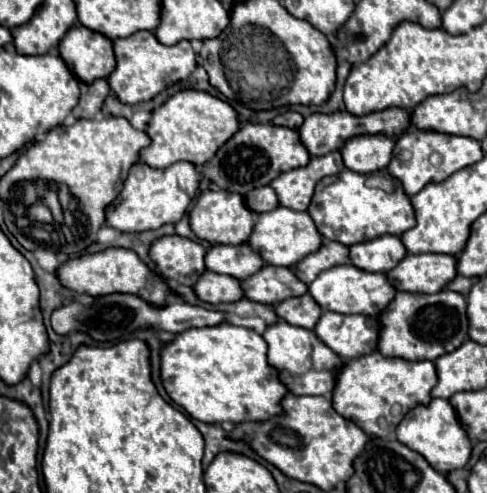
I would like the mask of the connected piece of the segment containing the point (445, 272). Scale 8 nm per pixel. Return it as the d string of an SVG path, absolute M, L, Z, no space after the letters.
M407 254L387 272L387 280L395 290L417 294L435 294L455 276L457 260L447 254Z

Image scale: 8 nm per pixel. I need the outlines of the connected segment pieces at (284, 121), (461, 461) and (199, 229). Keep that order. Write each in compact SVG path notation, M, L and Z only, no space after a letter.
M289 110L289 112L285 112L285 114L279 114L277 118L273 118L273 124L277 124L277 126L287 126L287 128L291 128L291 130L299 130L301 122L303 122L303 116L297 114L297 112L293 112L293 110Z
M431 398L429 404L419 404L405 414L405 418L397 426L397 440L411 450L419 452L437 472L445 474L455 468L463 468L471 456L471 442L457 422L457 414L453 414L453 406L443 398Z
M205 190L199 194L195 200L193 210L189 212L189 224L191 230L195 232L197 238L207 240L211 244L243 244L247 242L251 230L253 230L253 220L255 214L245 206L241 194L233 194L227 190Z

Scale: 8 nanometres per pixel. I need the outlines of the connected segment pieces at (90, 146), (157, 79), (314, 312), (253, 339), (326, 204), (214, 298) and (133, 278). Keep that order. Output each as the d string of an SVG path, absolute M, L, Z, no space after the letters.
M105 116L101 120L75 120L71 126L57 126L45 134L45 138L31 148L27 148L9 172L1 178L1 194L7 196L11 186L19 182L57 182L65 184L69 192L85 210L89 218L89 234L105 224L105 206L113 202L119 194L125 174L139 160L139 150L149 146L149 136L141 130L135 130L129 120L117 116Z
M139 30L129 38L117 38L113 40L113 46L117 56L117 68L109 76L109 84L115 96L125 104L151 100L153 96L163 92L167 86L189 78L189 74L197 66L197 54L193 52L187 40L181 40L175 46L165 46L157 40L153 32L147 32L147 30Z
M303 294L303 296L281 300L275 306L275 314L281 320L289 322L291 326L301 326L301 328L311 330L321 316L321 308L317 306L317 302L313 302L309 294Z
M225 322L217 326L189 328L185 332L175 334L175 338L161 350L159 358L161 358L159 378L165 392L195 420L207 424L219 424L219 422L237 424L245 420L265 420L281 414L281 398L287 394L287 390L285 386L281 386L281 382L277 382L277 374L269 370L269 364L265 362L267 358L265 340L255 330L231 326Z
M343 170L337 174L335 182L325 184L313 194L307 212L323 238L341 242L345 246L367 242L369 238L379 238L383 234L401 236L405 230L415 226L411 202L401 182L397 182L387 170L371 174Z
M205 270L201 278L195 282L193 292L201 302L221 304L221 302L237 302L243 298L241 290L237 290L237 278L229 278L225 274Z
M105 248L95 254L71 258L55 270L55 276L63 286L75 290L77 294L91 294L91 296L113 292L141 294L141 298L149 298L149 302L157 302L159 306L165 304L165 298L171 294L169 286L155 272L151 272L147 264L141 262L137 254L133 254L133 250L127 248Z

